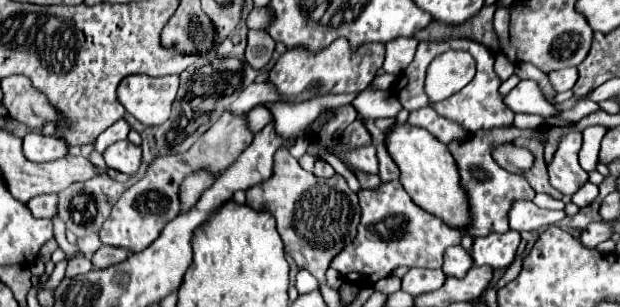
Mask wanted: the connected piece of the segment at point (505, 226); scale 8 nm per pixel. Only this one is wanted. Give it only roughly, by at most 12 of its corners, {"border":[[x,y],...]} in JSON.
{"border":[[494,128],[451,142],[467,192],[471,238],[509,230],[517,200],[533,188],[491,156],[495,144],[539,138],[549,128]]}

